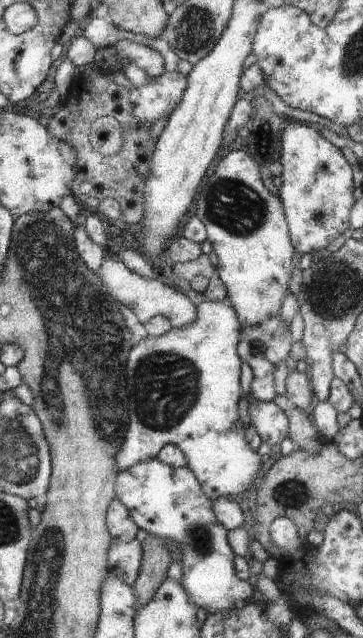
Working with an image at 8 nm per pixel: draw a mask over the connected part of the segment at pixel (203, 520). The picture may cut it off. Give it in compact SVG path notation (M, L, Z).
M159 459L134 464L116 476L114 496L127 508L129 516L147 534L167 542L177 542L181 548L181 584L188 597L210 614L235 608L235 600L249 601L255 586L237 578L234 569L236 554L229 546L228 530L219 524L212 500L203 494L201 485L191 470L172 467Z

